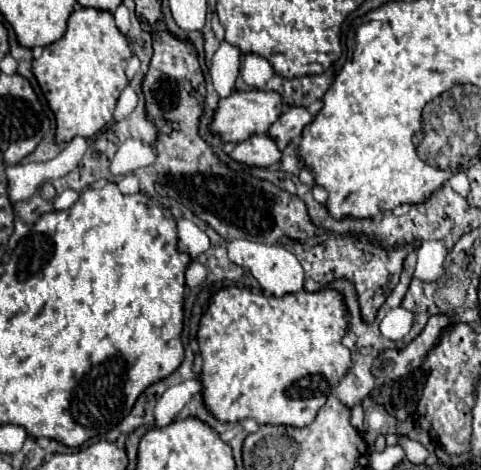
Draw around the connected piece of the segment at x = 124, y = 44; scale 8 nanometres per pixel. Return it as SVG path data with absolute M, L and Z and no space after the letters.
M76 8L70 14L64 36L44 46L42 56L32 62L38 86L56 116L56 144L74 136L90 138L112 122L118 96L128 84L124 70L130 58L128 40L116 28L112 14L92 8Z

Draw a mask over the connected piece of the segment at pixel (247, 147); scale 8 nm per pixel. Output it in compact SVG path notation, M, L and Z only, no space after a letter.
M258 134L236 144L228 156L246 166L268 168L268 166L278 164L282 154L280 150L276 150L276 144L272 142L272 138L268 138L266 134Z

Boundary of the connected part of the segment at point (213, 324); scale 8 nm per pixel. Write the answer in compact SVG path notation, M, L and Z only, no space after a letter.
M228 286L218 290L212 296L212 302L208 306L208 310L202 314L200 318L200 328L196 334L198 346L200 346L200 358L202 358L202 372L198 376L198 380L202 382L202 400L206 410L220 422L240 422L244 418L252 418L258 424L288 424L288 426L308 426L308 422L312 422L312 418L316 418L320 406L324 406L324 398L330 394L330 382L338 384L338 380L344 376L344 370L348 370L348 366L352 366L352 358L350 358L350 350L342 346L342 338L348 330L348 312L346 306L340 298L340 292L336 290L320 290L320 292L296 292L296 294L286 294L282 298L270 296L266 298L264 294L252 294L252 290L246 287Z

